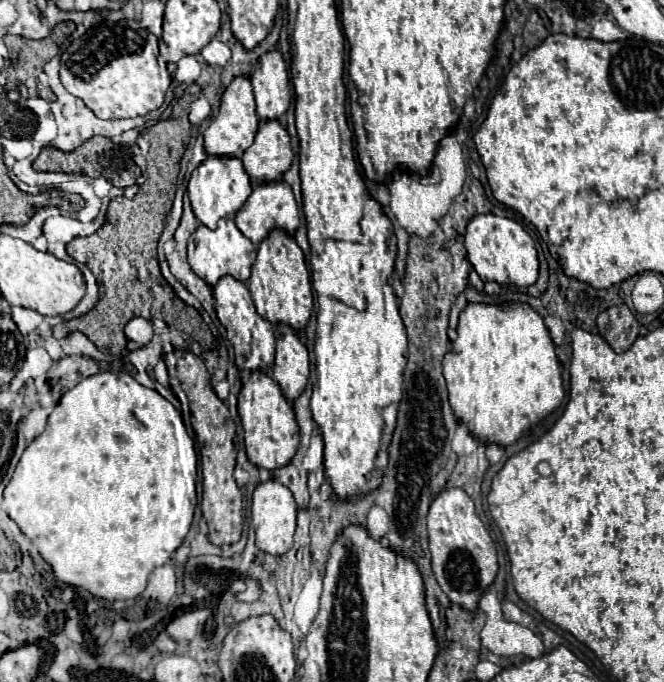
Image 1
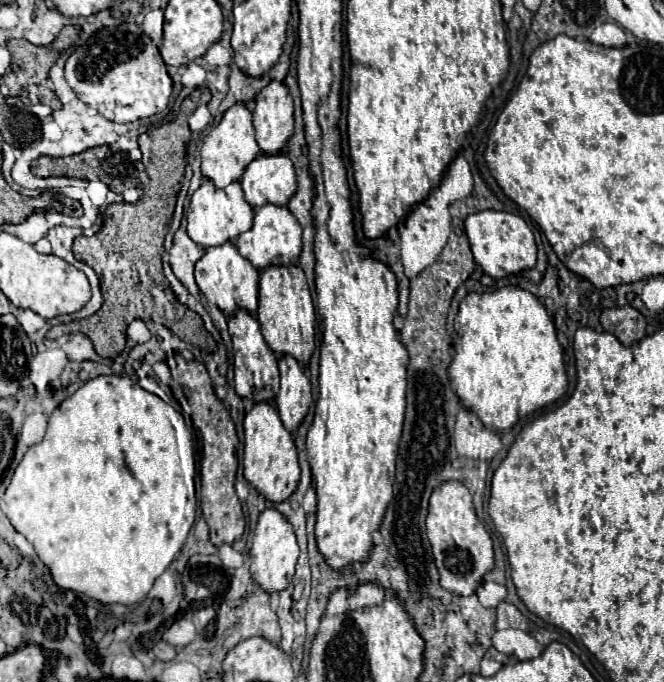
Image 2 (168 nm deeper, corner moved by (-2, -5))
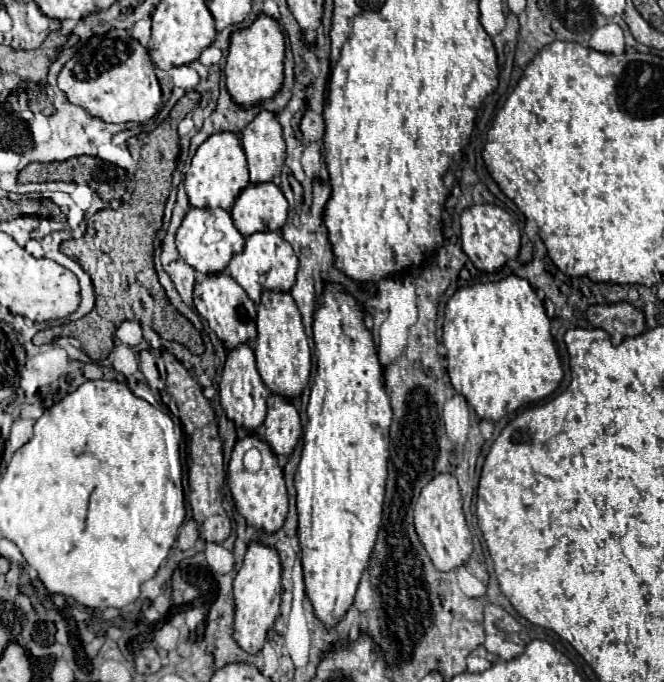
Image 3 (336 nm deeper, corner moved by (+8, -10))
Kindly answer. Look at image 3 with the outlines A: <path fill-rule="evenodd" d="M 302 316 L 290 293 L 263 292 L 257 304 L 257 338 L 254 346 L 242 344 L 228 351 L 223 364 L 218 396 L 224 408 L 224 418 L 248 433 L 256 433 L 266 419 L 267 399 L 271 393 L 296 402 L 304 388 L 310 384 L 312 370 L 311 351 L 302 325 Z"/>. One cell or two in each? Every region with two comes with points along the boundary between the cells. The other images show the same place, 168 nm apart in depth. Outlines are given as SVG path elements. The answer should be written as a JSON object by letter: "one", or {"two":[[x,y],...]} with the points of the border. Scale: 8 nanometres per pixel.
{"A":{"two":[[253,346],[252,350],[257,371],[263,383],[271,392]]}}

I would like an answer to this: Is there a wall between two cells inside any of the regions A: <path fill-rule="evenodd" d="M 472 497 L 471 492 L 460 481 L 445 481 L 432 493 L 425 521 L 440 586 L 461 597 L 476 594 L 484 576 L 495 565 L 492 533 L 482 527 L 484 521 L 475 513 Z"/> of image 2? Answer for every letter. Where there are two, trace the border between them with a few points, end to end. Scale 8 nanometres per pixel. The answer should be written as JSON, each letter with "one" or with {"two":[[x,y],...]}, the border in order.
{"A":"one"}

